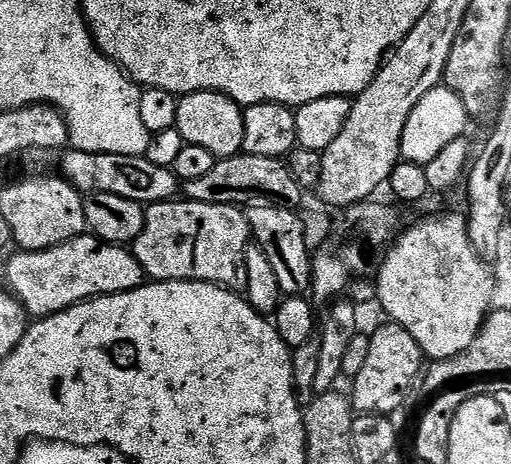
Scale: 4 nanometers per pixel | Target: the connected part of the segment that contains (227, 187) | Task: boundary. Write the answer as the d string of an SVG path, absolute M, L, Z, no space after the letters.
M231 156L217 160L214 170L197 178L195 182L184 184L183 195L189 200L210 202L211 204L235 204L237 206L282 206L299 209L306 196L305 189L298 186L294 174L281 158L254 158L253 156Z

